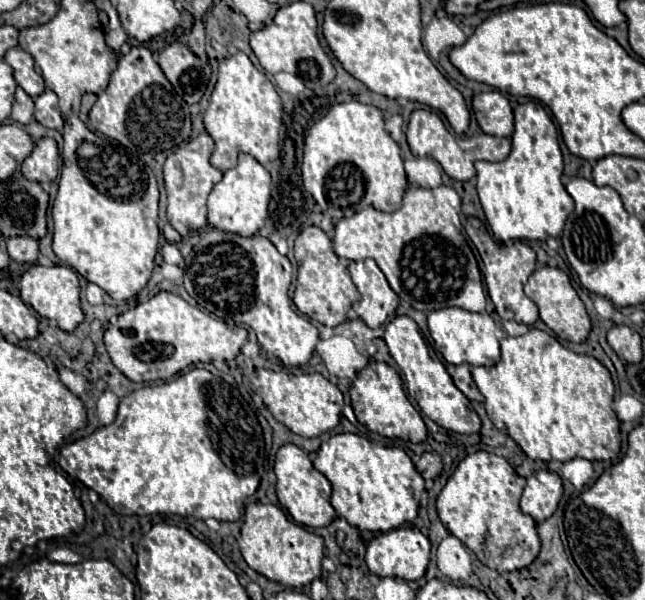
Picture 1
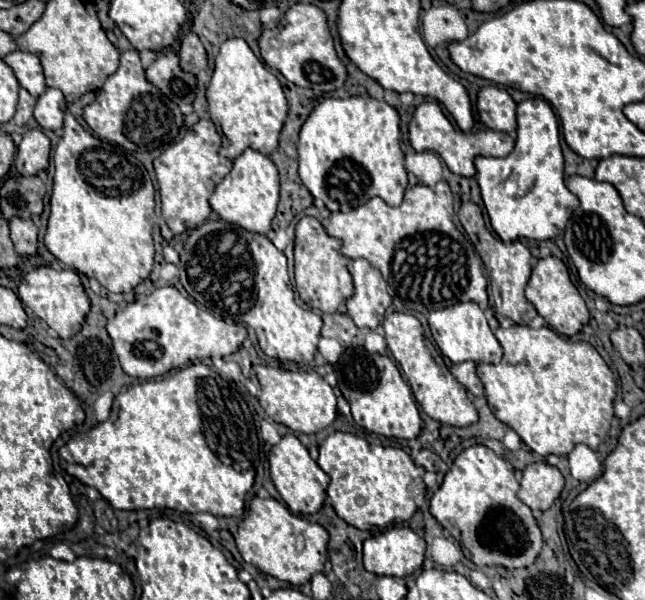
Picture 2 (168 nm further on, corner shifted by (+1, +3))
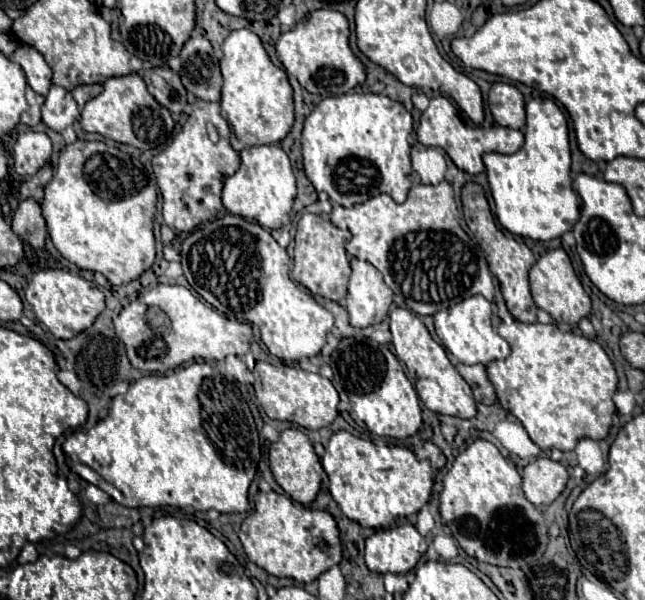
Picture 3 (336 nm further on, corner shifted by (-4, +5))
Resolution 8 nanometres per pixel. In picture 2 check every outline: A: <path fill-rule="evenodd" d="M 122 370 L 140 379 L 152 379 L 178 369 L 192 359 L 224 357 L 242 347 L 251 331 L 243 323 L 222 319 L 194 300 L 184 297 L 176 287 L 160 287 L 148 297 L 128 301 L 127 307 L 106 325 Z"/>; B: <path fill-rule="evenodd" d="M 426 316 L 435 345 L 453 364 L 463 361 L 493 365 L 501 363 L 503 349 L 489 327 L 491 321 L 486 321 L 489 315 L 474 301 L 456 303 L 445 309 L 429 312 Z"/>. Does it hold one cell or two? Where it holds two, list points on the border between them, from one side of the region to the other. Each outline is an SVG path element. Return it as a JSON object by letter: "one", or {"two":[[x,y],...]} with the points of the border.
{"A":"one","B":"one"}

